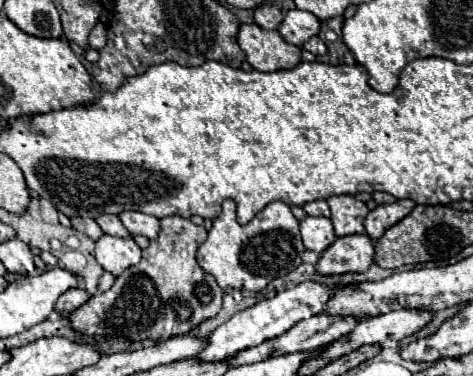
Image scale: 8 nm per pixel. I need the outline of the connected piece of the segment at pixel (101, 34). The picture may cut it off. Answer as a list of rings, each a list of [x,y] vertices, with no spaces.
[[[101,21],[95,25],[88,38],[90,48],[100,50],[106,45],[106,30],[106,24],[102,23]]]

